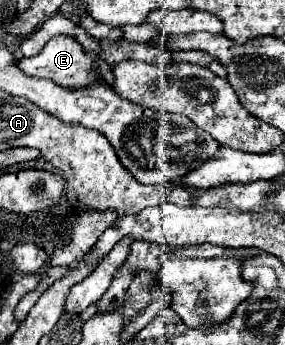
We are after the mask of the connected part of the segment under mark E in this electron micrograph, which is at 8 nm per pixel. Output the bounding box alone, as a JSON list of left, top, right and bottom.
[18,35,100,89]

